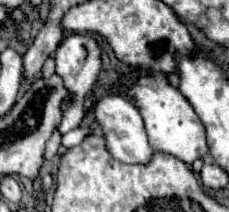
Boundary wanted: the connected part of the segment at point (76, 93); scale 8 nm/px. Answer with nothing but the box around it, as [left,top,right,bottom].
[55,34,101,134]

